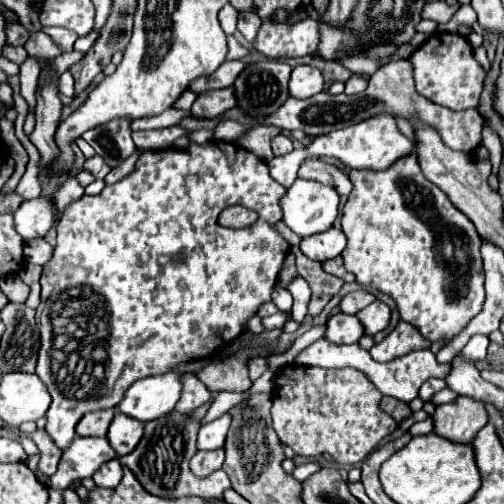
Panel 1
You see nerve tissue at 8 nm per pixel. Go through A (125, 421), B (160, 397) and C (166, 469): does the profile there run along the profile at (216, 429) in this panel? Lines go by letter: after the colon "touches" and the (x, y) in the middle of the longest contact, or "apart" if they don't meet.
A: apart
B: apart
C: touches (196, 438)

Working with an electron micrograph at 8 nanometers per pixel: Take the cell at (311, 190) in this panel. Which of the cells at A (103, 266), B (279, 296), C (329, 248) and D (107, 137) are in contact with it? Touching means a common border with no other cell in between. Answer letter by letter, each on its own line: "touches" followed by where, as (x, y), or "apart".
A: touches (280, 205)
B: apart
C: touches (318, 232)
D: apart

